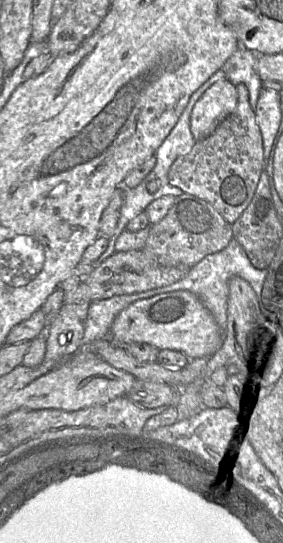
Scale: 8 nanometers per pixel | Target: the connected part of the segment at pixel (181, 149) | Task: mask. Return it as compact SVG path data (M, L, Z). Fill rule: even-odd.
M221 69L216 71L191 95L177 123L163 143L157 148L154 154L156 164L147 175L145 182L155 181L158 183L159 188L164 183L164 176L167 175L167 179L169 180L168 172L171 165L179 156L187 154L197 141L190 129L191 113L196 102L209 87L222 79L226 79L226 74Z

